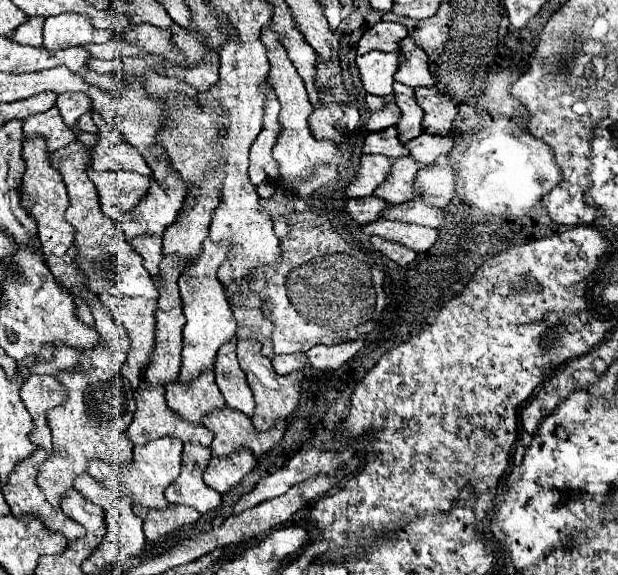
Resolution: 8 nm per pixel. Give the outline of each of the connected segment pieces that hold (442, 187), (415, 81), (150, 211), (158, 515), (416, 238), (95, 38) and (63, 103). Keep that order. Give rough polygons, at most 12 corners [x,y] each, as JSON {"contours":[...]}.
{"contours":[[[449,156],[421,168],[425,202],[449,206],[457,170]],[[413,38],[401,42],[395,80],[435,86],[429,58]],[[177,174],[153,182],[137,214],[119,226],[129,242],[163,236],[177,220],[185,186]],[[189,506],[135,508],[147,542],[177,532],[201,516]],[[385,218],[367,224],[371,236],[417,252],[439,240],[437,228]],[[85,14],[49,16],[43,28],[47,50],[101,44],[111,30],[93,28]],[[61,94],[57,108],[69,130],[79,134],[81,114],[91,100],[81,94]]]}

